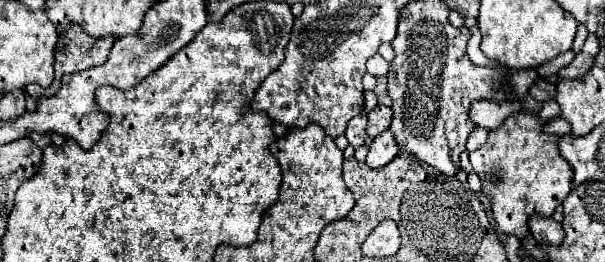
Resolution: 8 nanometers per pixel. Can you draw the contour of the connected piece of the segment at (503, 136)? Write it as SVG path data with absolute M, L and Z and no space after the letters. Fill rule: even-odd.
M519 111L515 115L509 115L501 127L489 131L487 141L477 151L469 153L473 171L479 175L481 183L483 183L481 185L483 195L485 195L485 189L491 189L491 209L493 209L493 217L497 221L497 227L503 233L515 235L517 239L525 239L529 235L529 229L527 229L529 215L533 215L537 211L537 215L541 215L541 217L551 217L555 207L561 205L561 201L571 191L573 167L569 165L569 161L565 161L559 155L559 137L545 133L543 125L545 123L537 117L537 113Z

